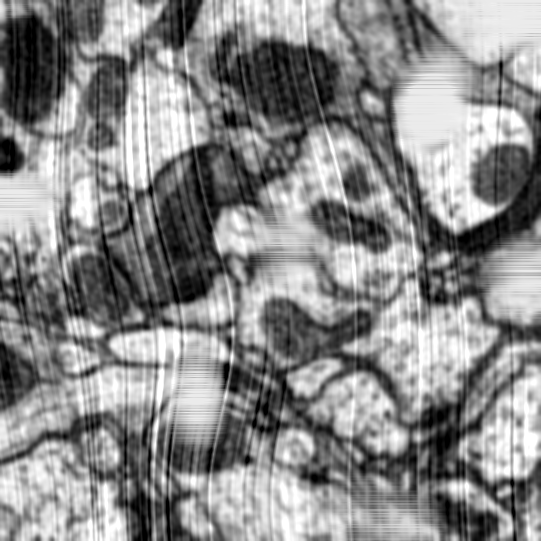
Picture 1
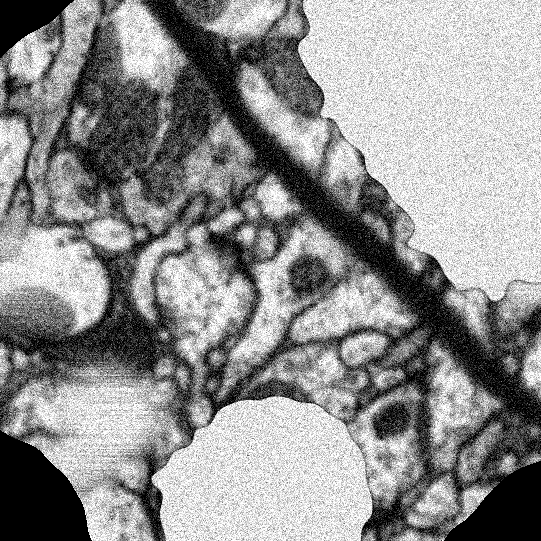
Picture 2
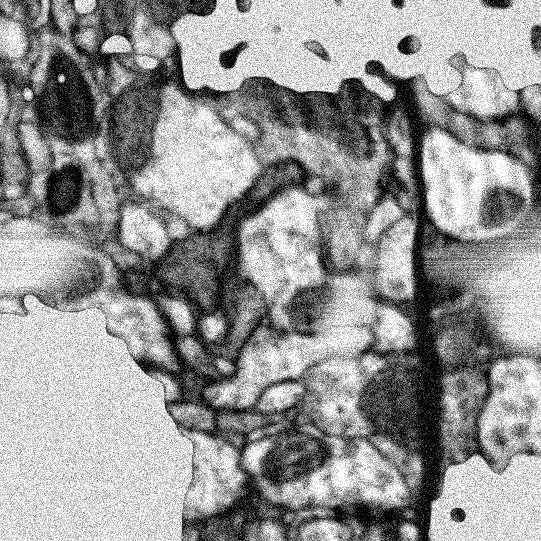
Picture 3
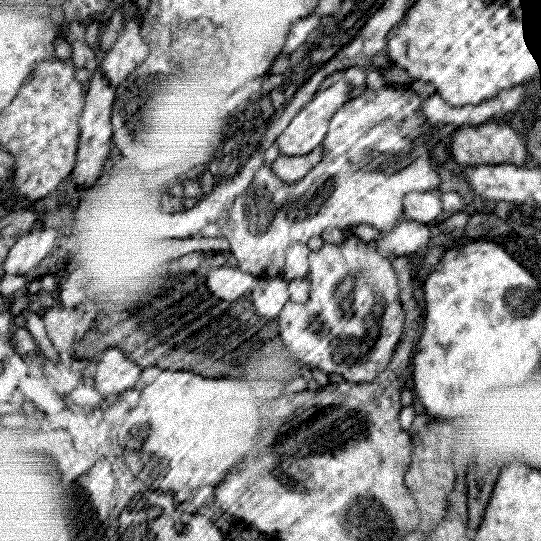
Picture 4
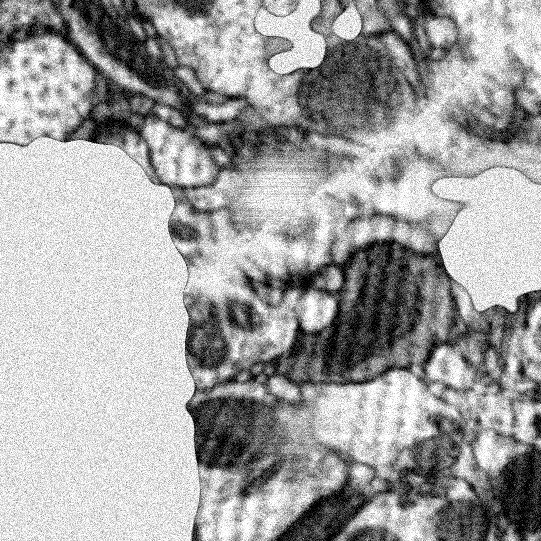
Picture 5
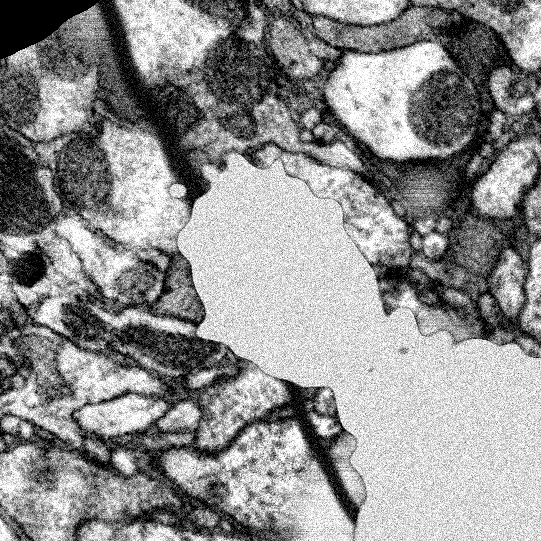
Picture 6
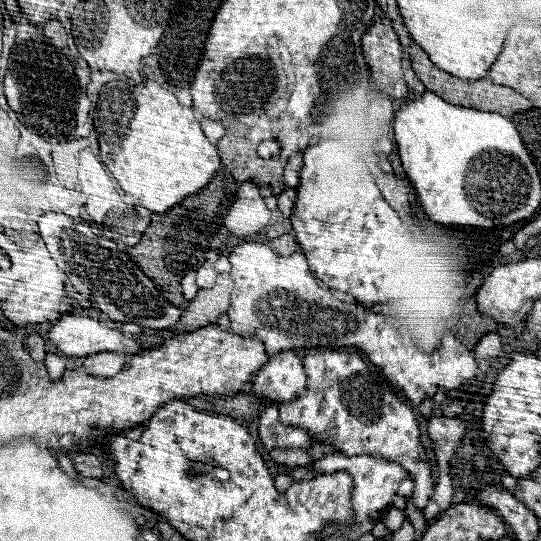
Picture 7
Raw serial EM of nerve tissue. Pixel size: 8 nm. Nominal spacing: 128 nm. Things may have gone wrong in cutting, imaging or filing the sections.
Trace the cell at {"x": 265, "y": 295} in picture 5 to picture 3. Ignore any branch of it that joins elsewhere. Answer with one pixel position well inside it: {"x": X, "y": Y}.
{"x": 344, "y": 246}

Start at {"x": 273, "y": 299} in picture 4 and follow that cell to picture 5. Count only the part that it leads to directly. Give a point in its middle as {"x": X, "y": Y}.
{"x": 314, "y": 308}

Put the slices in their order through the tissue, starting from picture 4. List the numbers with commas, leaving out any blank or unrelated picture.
4, 5, 1, 7, 6, 2, 3

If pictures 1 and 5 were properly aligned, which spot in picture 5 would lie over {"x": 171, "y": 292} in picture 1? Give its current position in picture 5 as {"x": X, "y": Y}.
{"x": 403, "y": 261}

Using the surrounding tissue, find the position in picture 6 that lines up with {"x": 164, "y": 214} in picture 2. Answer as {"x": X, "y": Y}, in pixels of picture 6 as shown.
{"x": 268, "y": 151}

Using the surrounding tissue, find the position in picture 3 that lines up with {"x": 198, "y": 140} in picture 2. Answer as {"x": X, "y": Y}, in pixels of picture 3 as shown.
{"x": 309, "y": 116}

